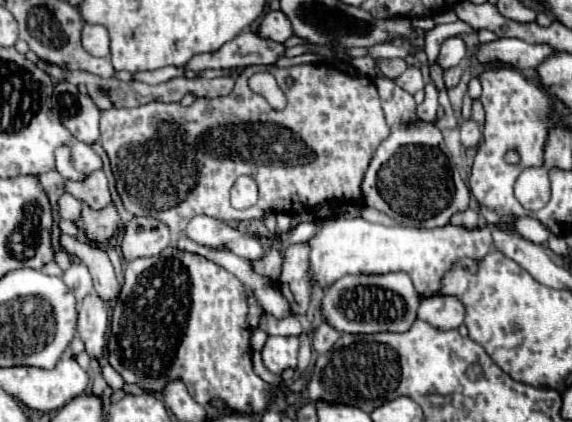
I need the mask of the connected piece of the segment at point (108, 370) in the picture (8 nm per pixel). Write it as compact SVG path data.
M105 364L105 366L103 366L103 378L107 380L107 384L109 384L113 390L119 390L119 388L125 386L123 376L121 376L111 364Z

